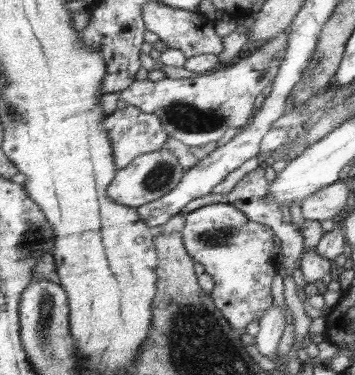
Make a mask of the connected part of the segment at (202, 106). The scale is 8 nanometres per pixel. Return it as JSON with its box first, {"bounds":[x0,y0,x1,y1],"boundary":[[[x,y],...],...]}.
{"bounds":[119,29,288,147],"boundary":[[[288,29],[264,43],[252,46],[240,54],[225,70],[217,70],[196,78],[158,81],[145,78],[135,80],[131,87],[119,92],[119,100],[135,105],[145,113],[158,115],[163,125],[175,139],[191,147],[201,147],[219,141],[229,129],[247,125],[255,114],[257,97],[267,85],[273,85],[280,72],[284,55],[288,52]]]}

